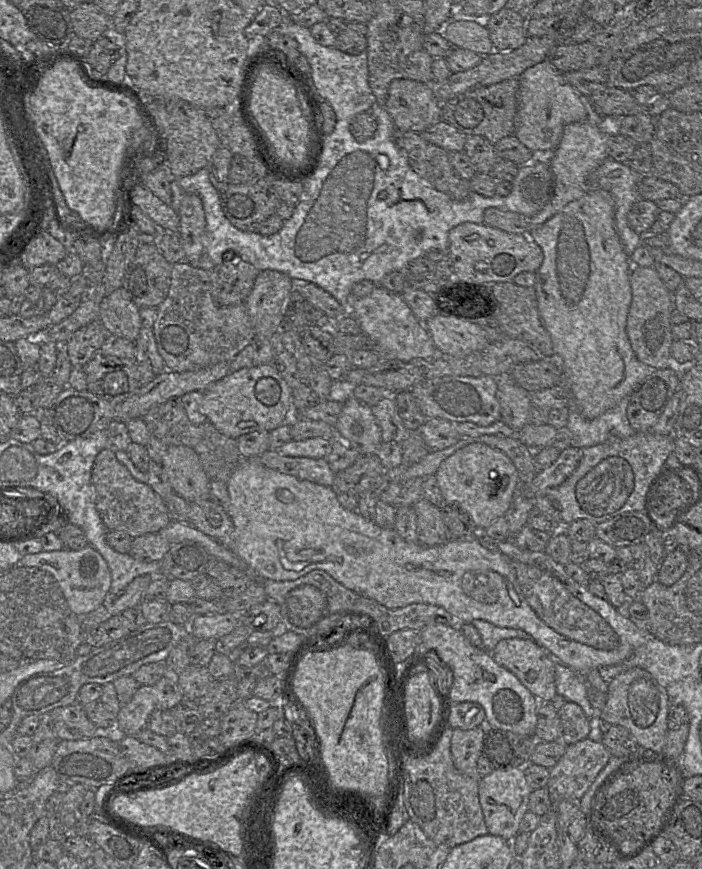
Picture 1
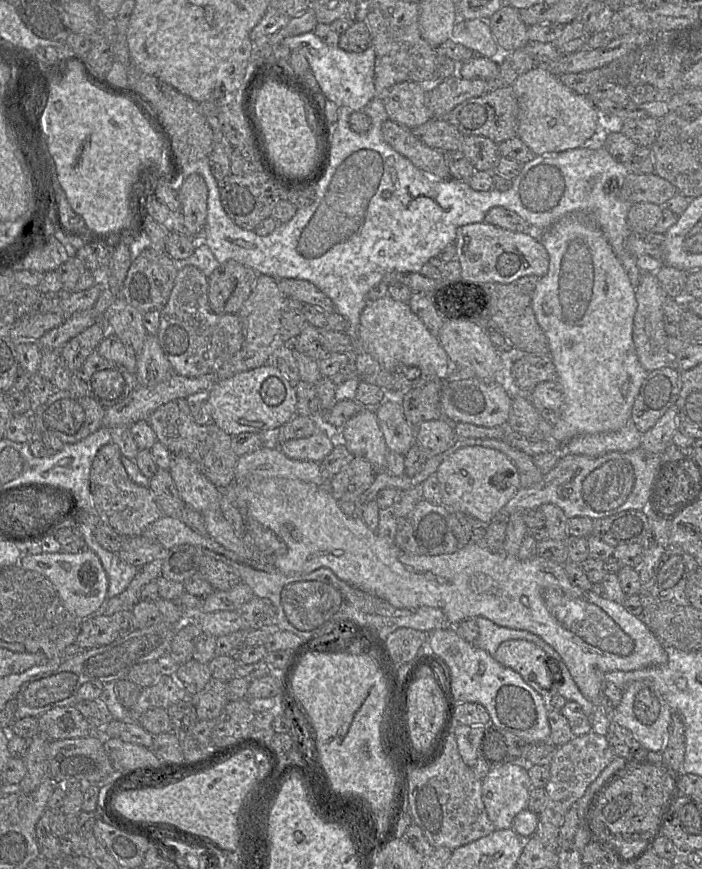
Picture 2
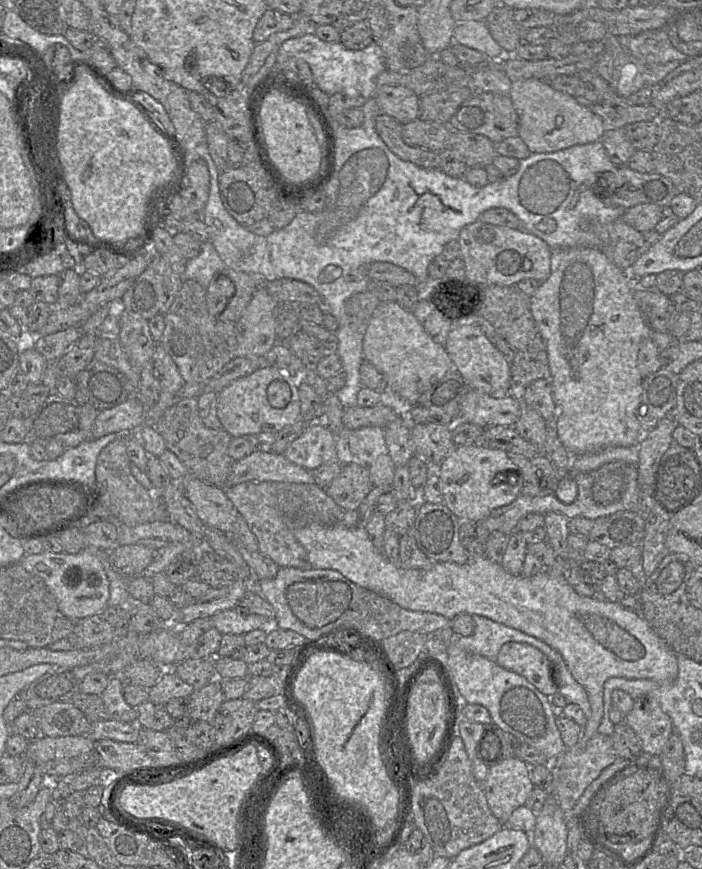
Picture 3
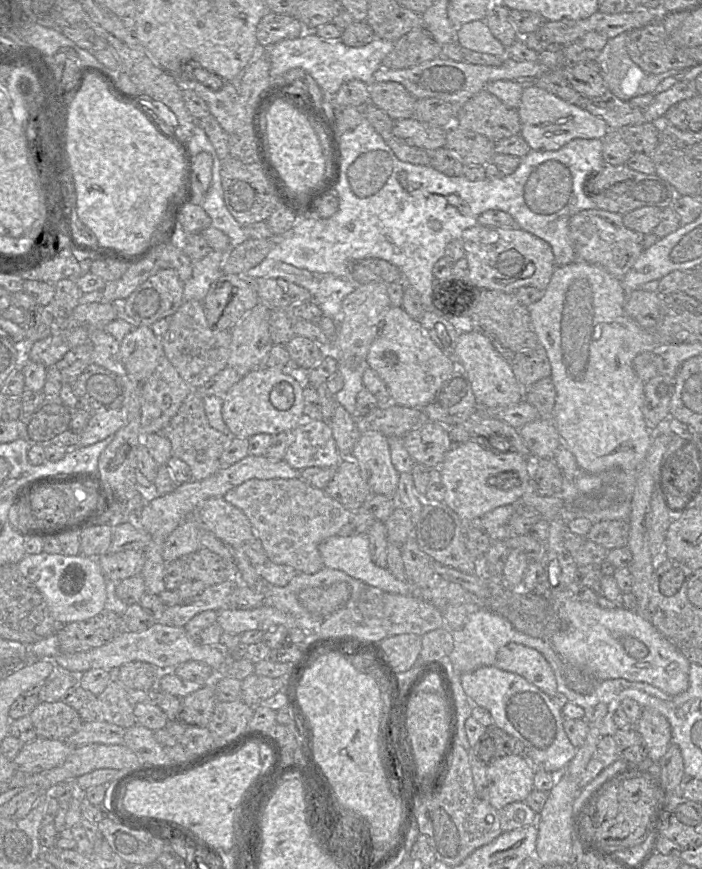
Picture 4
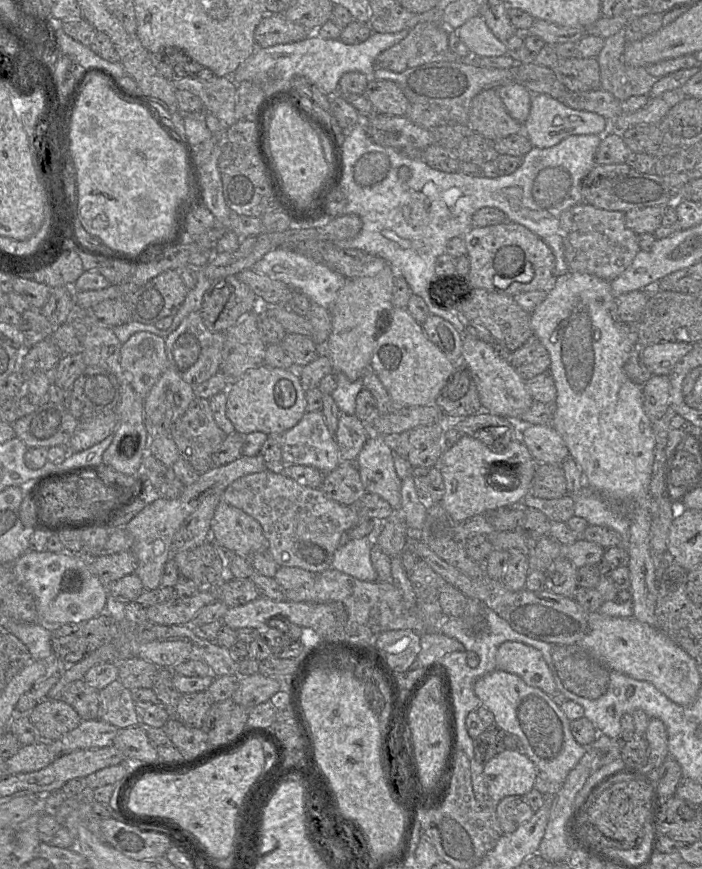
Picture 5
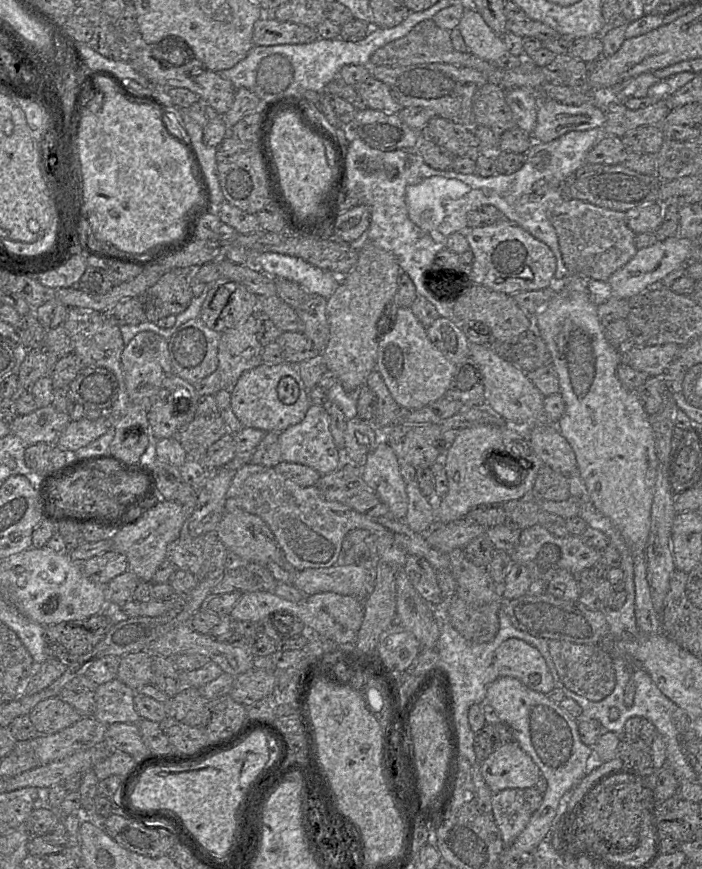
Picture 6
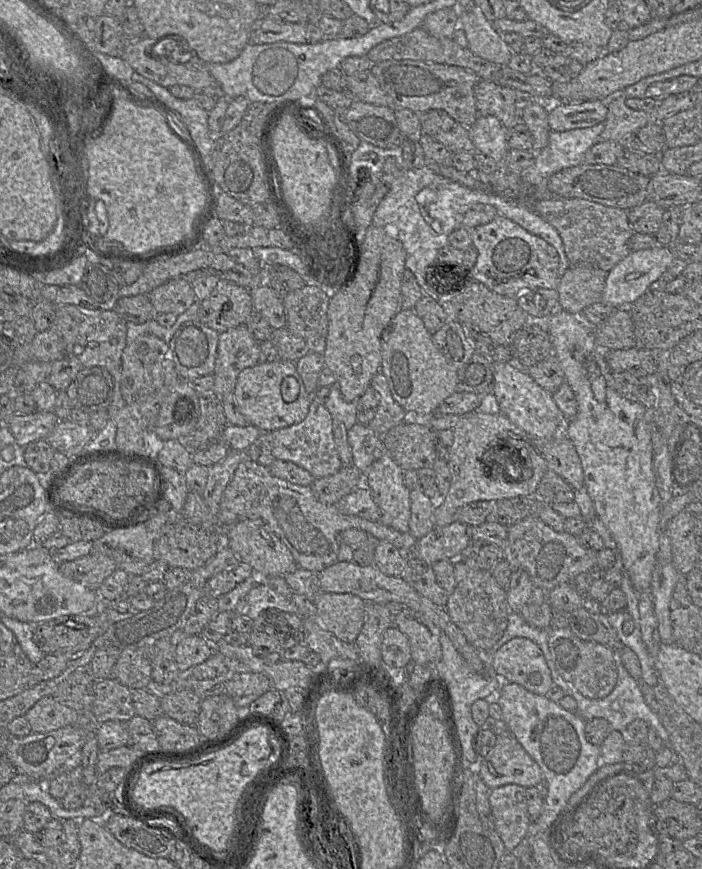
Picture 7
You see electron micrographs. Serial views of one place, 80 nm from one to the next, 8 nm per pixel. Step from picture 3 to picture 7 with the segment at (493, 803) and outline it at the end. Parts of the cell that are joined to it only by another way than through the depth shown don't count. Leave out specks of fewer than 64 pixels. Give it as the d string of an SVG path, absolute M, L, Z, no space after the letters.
M512 733L497 735L494 747L484 758L480 758L474 770L491 789L507 784L535 787L544 779L538 763Z

